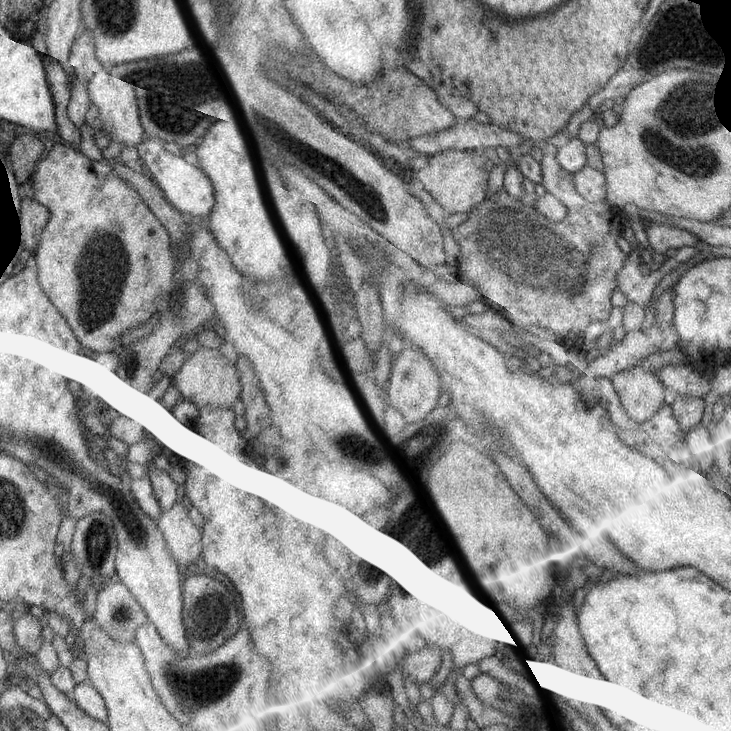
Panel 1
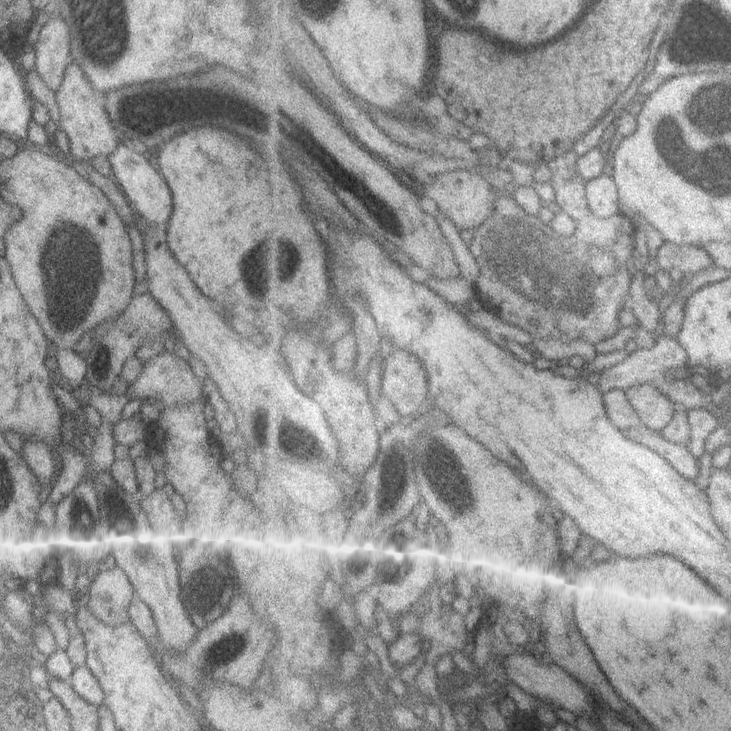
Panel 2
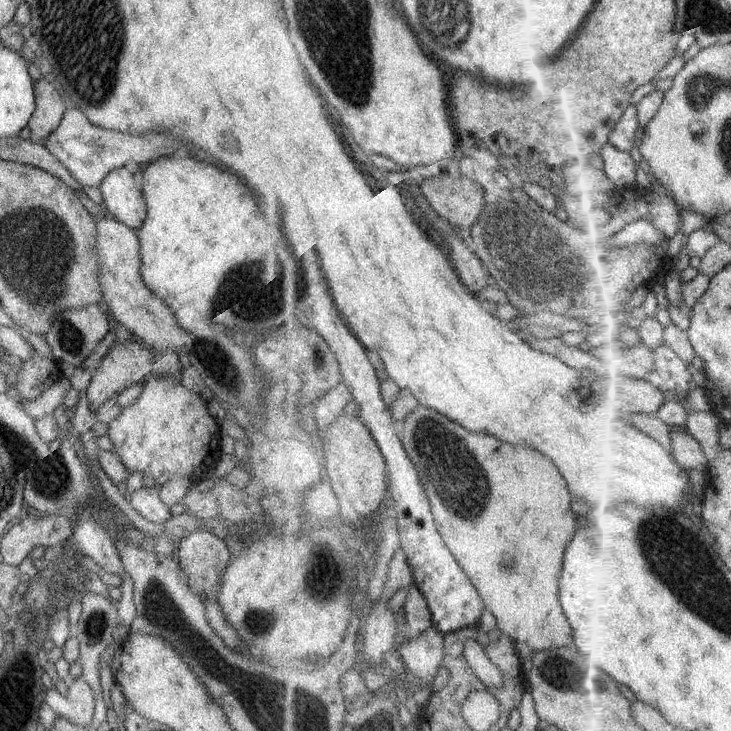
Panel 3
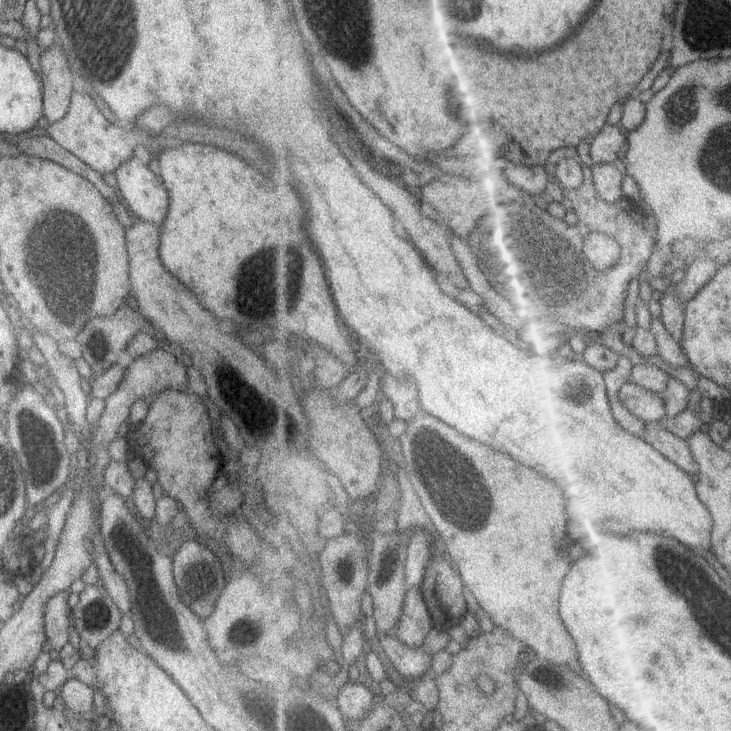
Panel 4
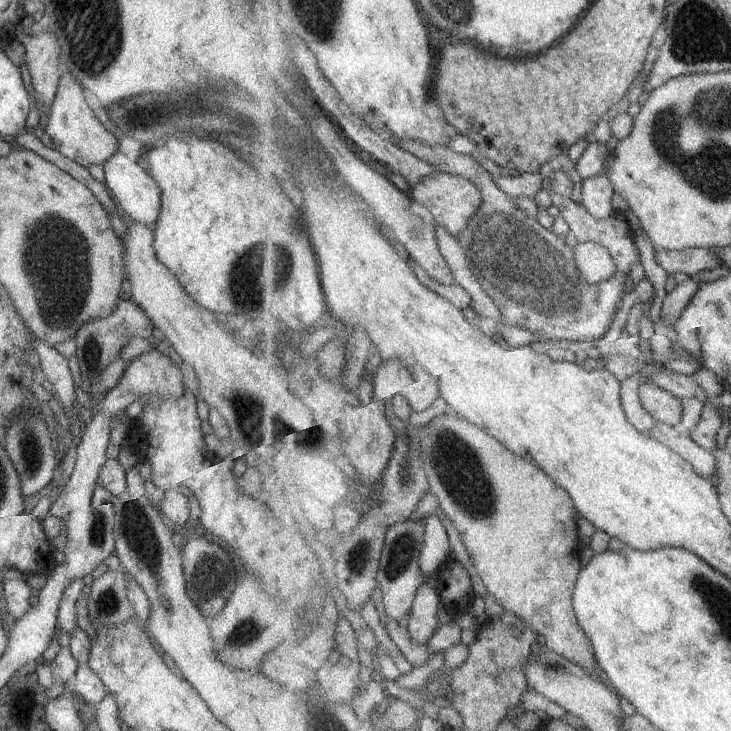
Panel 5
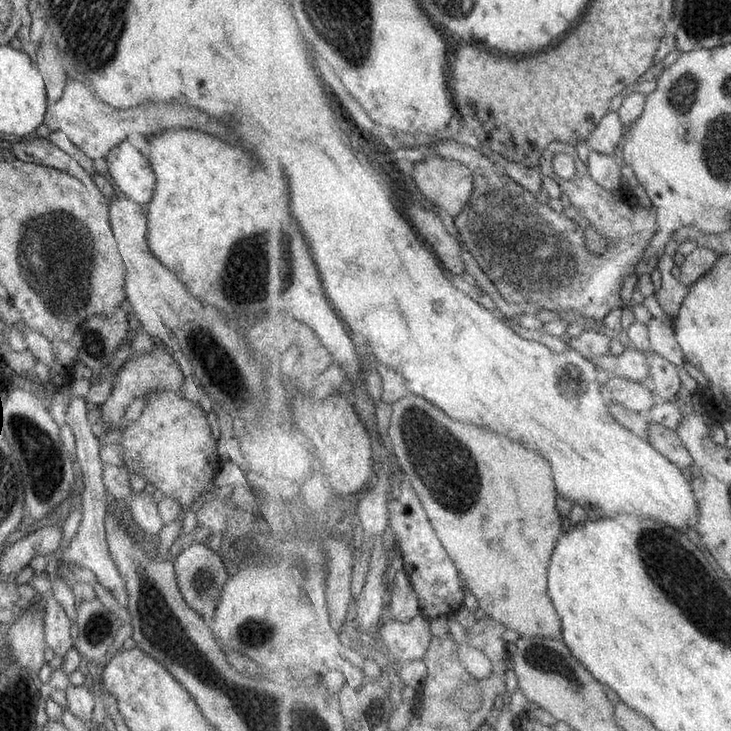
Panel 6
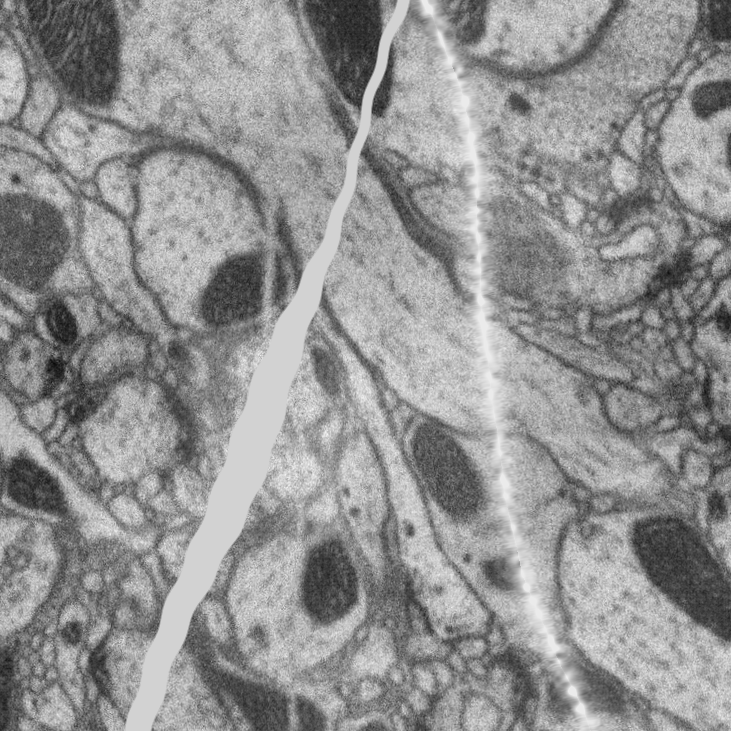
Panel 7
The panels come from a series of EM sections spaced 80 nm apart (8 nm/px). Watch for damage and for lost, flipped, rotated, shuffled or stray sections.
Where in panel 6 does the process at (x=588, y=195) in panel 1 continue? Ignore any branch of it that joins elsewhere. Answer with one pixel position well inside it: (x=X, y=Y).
(x=606, y=170)

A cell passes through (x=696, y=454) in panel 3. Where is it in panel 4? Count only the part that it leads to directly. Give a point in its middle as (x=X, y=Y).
(x=661, y=437)

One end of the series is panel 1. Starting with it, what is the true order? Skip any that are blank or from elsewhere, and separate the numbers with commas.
1, 2, 5, 4, 6, 3, 7

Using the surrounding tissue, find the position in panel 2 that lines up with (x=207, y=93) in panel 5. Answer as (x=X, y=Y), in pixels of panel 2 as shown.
(x=212, y=89)

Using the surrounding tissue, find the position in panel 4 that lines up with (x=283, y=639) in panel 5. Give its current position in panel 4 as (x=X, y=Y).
(x=274, y=648)

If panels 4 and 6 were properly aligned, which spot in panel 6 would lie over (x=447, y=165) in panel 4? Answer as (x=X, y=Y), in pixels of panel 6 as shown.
(x=439, y=147)

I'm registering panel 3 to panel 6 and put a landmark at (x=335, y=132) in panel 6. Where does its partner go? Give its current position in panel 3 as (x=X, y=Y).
(x=332, y=157)

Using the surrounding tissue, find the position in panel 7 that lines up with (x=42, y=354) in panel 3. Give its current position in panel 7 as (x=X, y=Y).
(x=42, y=345)

